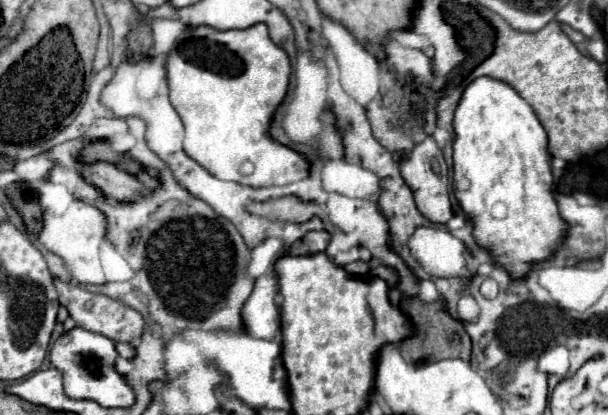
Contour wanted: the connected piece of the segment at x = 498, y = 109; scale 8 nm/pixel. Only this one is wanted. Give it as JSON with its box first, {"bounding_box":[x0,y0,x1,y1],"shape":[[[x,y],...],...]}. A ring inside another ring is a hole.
{"bounding_box":[454,76,566,278],"shape":[[[480,76],[472,80],[454,110],[454,194],[474,226],[474,238],[480,246],[488,248],[496,258],[498,266],[504,266],[514,278],[524,278],[534,262],[548,260],[564,238],[566,224],[558,214],[556,202],[552,198],[552,172],[548,154],[548,136],[538,122],[530,104],[506,82]],[[502,202],[508,214],[498,220],[492,218],[490,210],[494,204]]]}

